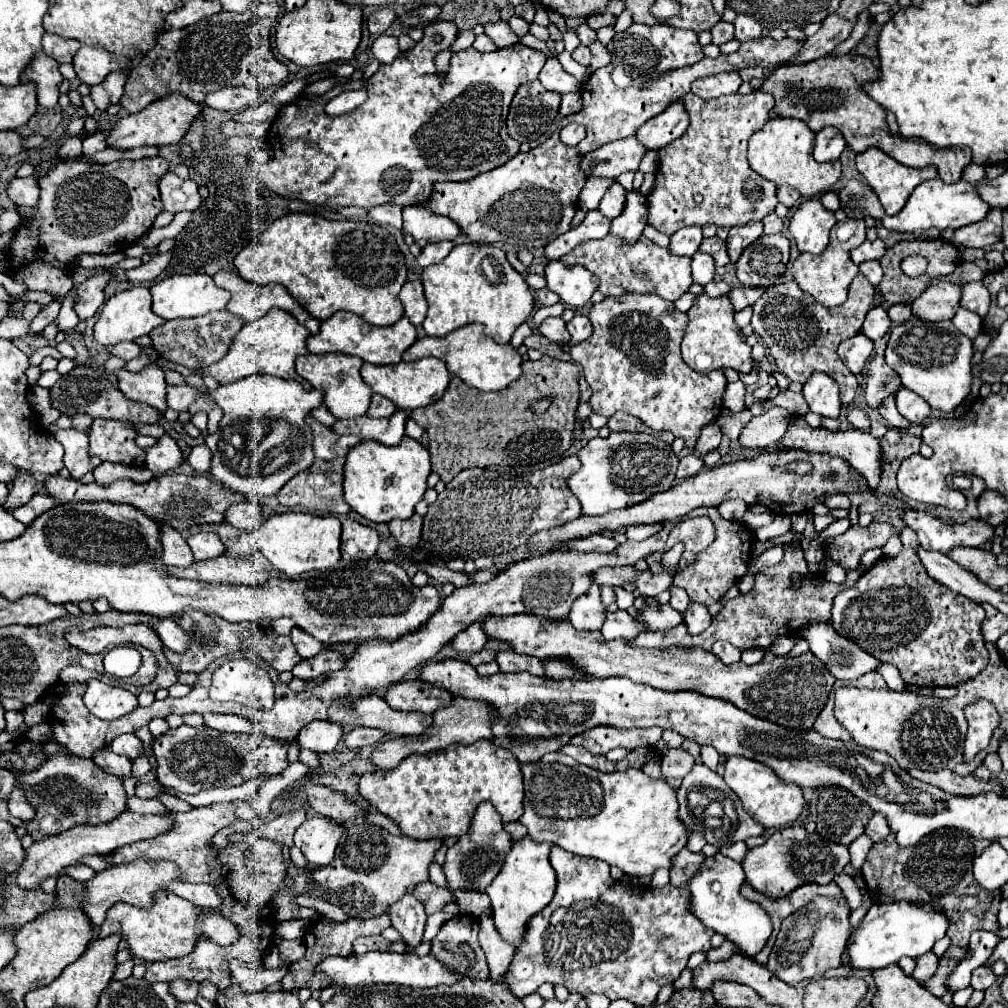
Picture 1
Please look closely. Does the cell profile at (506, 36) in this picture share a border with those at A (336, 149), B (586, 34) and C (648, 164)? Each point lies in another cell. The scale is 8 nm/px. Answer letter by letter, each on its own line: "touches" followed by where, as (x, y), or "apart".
A: touches (507, 46)
B: apart
C: apart

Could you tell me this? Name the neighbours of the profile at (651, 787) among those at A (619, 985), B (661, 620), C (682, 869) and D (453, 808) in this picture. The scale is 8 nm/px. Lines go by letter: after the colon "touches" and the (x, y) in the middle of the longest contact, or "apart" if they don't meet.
A: touches (582, 855)
B: apart
C: touches (676, 855)
D: touches (523, 791)

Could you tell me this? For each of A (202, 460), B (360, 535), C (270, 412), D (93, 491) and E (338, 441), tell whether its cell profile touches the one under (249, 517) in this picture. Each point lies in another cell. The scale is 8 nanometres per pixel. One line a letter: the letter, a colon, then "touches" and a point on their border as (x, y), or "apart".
A: apart
B: apart
C: touches (252, 497)
D: touches (230, 505)
E: apart

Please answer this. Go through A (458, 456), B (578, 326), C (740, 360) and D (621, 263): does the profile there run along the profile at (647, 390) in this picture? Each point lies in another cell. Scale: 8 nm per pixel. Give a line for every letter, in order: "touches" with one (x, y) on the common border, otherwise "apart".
A: touches (576, 364)
B: touches (589, 336)
C: touches (685, 361)
D: touches (642, 293)

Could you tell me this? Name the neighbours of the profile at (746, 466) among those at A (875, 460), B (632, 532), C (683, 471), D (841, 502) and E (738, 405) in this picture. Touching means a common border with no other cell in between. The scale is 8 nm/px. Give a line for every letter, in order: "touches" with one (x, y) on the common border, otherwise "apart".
A: touches (828, 454)
B: touches (644, 523)
C: touches (691, 476)
D: touches (834, 495)
E: apart

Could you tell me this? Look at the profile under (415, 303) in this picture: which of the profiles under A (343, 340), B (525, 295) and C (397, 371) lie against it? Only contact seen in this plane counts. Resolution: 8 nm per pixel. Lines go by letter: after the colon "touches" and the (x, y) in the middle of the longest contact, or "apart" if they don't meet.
A: touches (409, 320)
B: touches (426, 301)
C: apart

